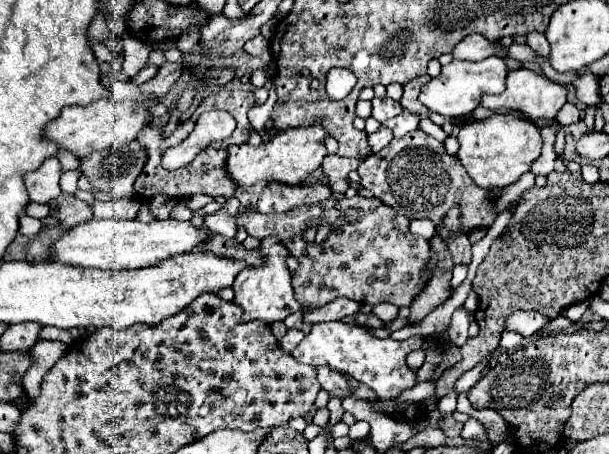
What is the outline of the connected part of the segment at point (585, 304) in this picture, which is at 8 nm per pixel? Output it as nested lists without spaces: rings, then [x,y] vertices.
[[[583,300],[583,302],[571,304],[571,306],[569,306],[569,308],[565,308],[561,314],[563,314],[565,318],[569,318],[571,322],[579,322],[579,320],[583,318],[583,314],[587,312],[587,308],[589,308],[589,300]]]

